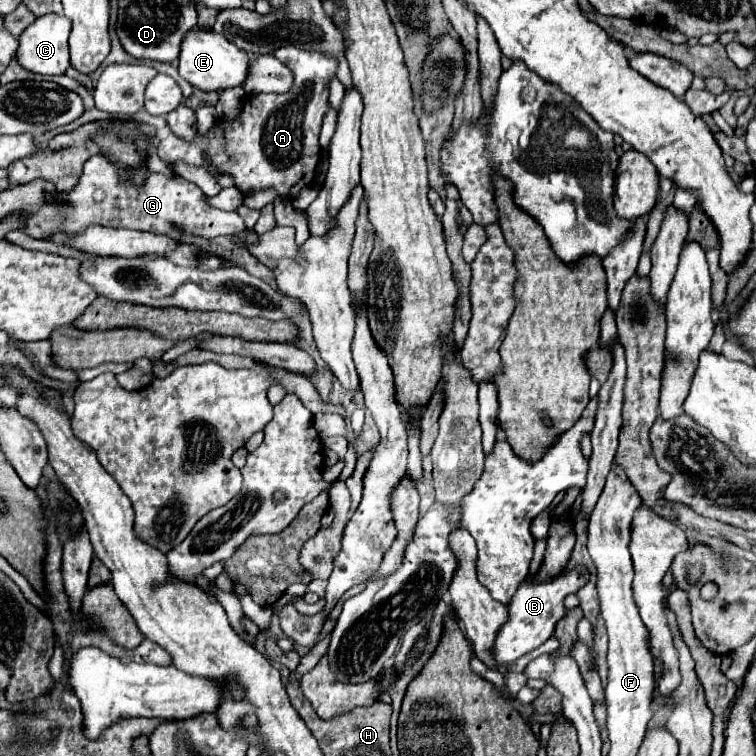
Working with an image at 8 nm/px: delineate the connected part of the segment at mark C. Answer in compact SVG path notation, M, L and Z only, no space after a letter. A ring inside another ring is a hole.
M43 14L39 16L21 36L17 60L19 64L35 74L65 74L69 68L69 46L67 38L71 32L71 20L61 14Z

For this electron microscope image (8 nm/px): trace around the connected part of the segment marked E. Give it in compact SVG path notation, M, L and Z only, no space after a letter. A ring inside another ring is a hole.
M191 30L181 44L177 68L179 74L195 88L203 92L221 92L227 88L241 86L247 80L249 56L221 34L215 34L213 30Z

